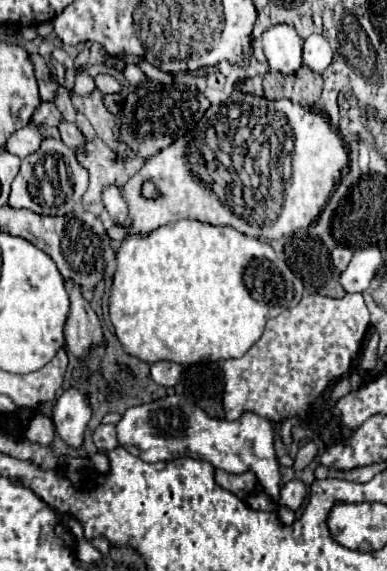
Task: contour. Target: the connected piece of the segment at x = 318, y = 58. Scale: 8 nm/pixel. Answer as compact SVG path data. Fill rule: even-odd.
M313 34L305 40L305 44L303 44L303 64L307 64L313 72L321 74L331 64L331 56L333 56L333 50L323 36Z

